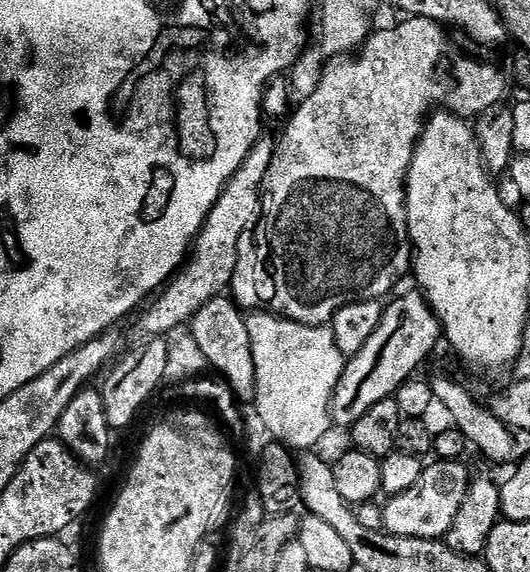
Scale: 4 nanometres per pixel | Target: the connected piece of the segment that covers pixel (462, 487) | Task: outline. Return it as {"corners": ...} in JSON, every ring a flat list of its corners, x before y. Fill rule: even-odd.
{"corners":[[444,459,442,461,428,462,424,466,421,477,409,489,400,495,390,496,383,507,383,526,389,535,400,535,401,537,417,537,418,539,442,540,449,533,453,521,457,521,457,513,467,496,467,489,473,482,473,475,467,472,463,461]]}

